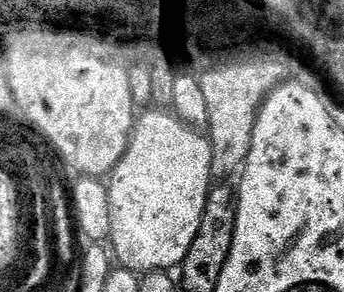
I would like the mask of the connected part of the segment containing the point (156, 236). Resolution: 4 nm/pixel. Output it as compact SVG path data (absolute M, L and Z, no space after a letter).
M146 111L137 118L126 154L108 177L111 205L108 245L121 268L145 275L174 271L182 265L200 229L205 203L212 188L211 171L212 147L205 132L186 124L170 111Z

